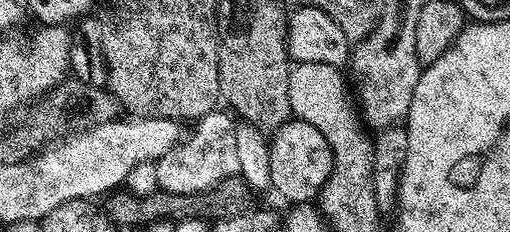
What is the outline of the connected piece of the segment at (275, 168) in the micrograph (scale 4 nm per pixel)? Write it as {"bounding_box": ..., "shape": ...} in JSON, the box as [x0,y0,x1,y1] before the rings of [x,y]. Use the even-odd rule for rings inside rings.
{"bounding_box":[269,119,334,203],"shape":[[[289,119],[273,135],[269,150],[271,187],[278,190],[287,203],[309,203],[319,197],[334,164],[331,148],[317,128],[301,119]]]}

